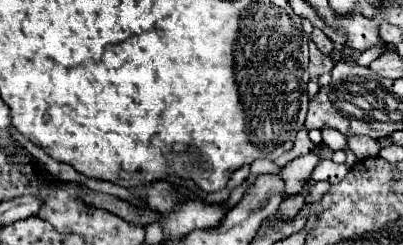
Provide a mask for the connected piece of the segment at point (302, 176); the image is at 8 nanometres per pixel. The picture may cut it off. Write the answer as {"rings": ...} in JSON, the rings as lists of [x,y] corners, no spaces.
{"rings":[[[312,151],[312,153],[308,153],[306,157],[298,157],[298,159],[290,161],[290,163],[280,171],[280,175],[282,175],[284,181],[286,181],[286,195],[296,195],[296,193],[300,193],[302,185],[310,179],[310,173],[312,173],[312,169],[316,167],[318,159],[320,159],[320,157]]]}

